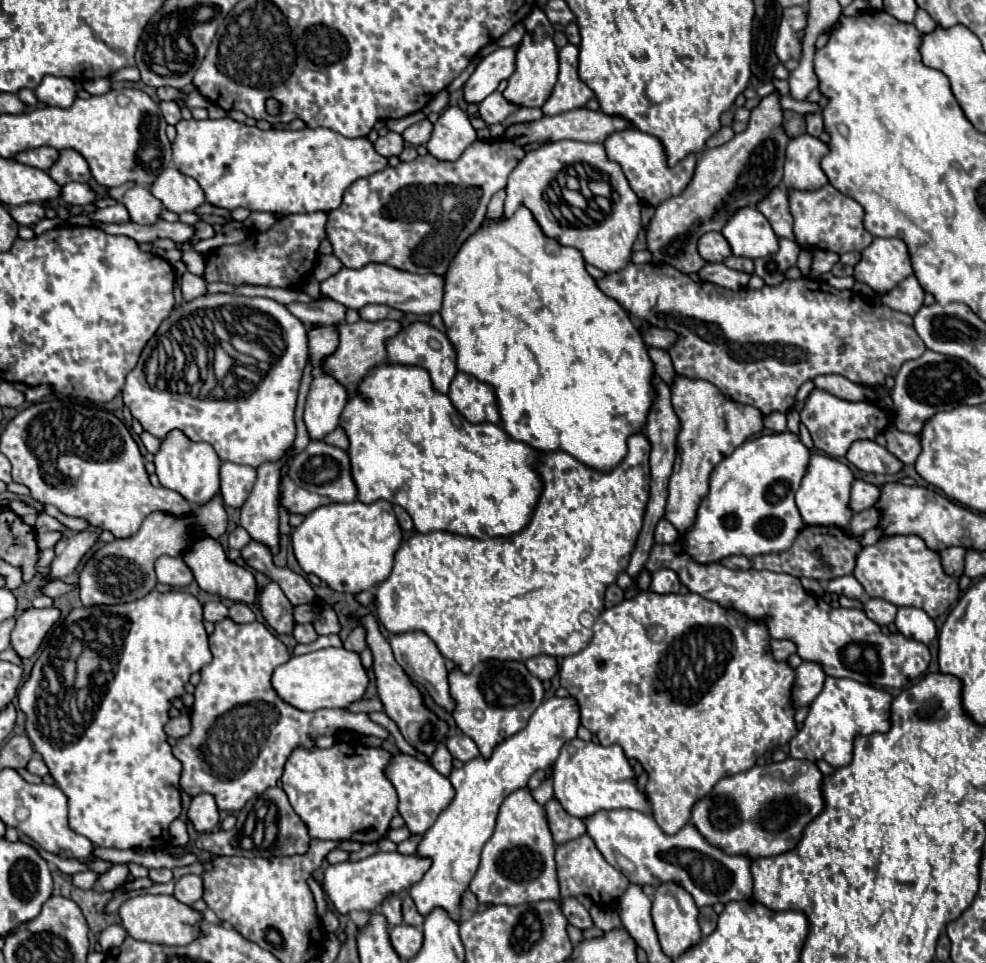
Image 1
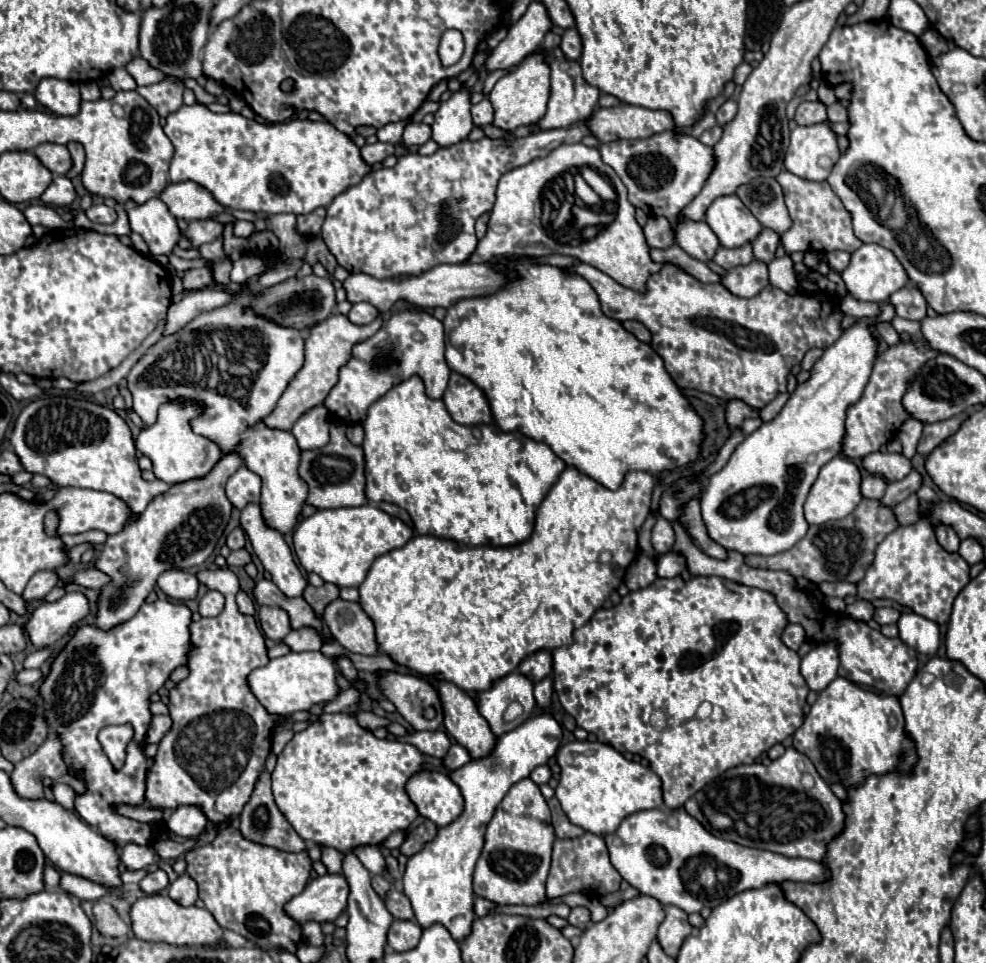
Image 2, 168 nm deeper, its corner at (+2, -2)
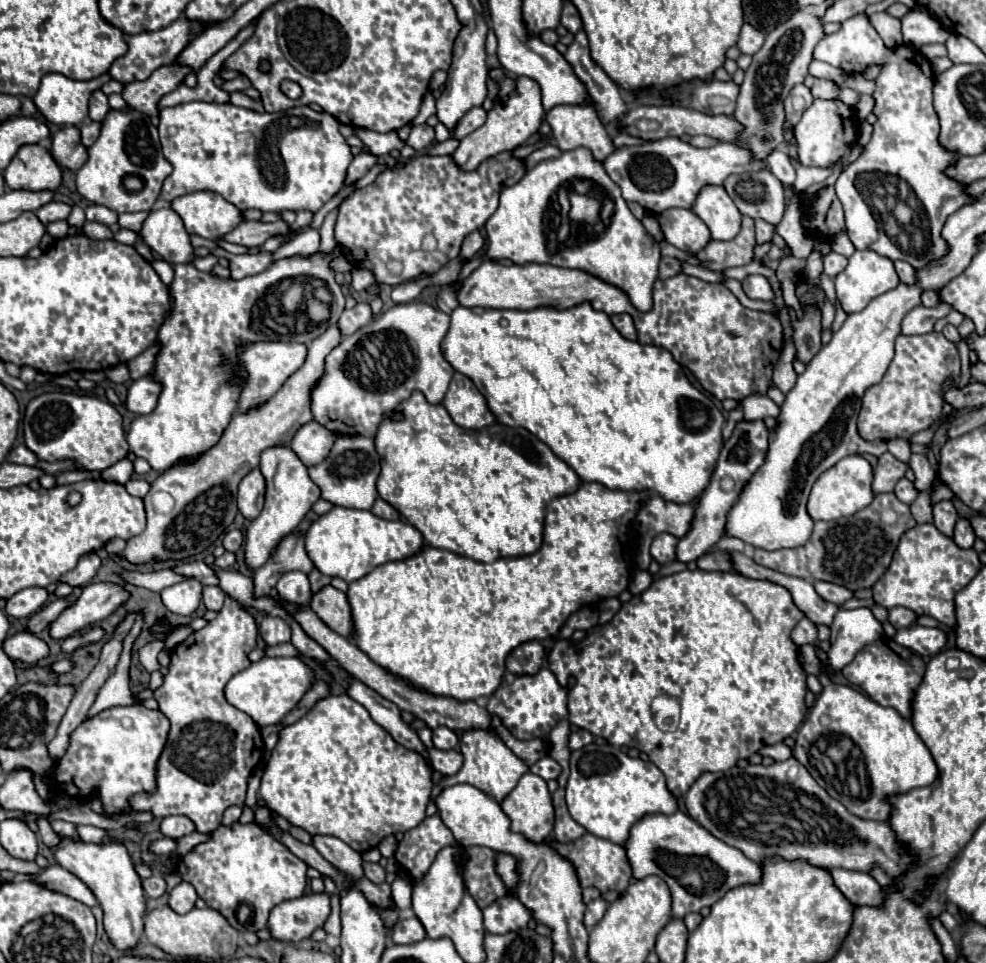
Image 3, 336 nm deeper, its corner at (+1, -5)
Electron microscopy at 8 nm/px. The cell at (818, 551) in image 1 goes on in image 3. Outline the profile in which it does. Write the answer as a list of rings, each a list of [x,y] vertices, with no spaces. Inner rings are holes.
[[[882,493],[882,495],[876,495],[866,509],[850,517],[842,517],[828,523],[818,521],[814,525],[810,539],[802,547],[780,549],[780,551],[756,549],[754,561],[758,565],[764,565],[768,569],[774,569],[786,575],[814,579],[814,581],[828,581],[828,583],[842,585],[850,591],[858,591],[862,587],[872,587],[882,577],[882,573],[888,569],[892,561],[892,553],[898,545],[900,535],[914,525],[916,521],[910,515],[910,507],[902,503],[894,493]],[[884,509],[894,509],[898,513],[898,521],[894,525],[886,525],[880,519],[880,513]]]

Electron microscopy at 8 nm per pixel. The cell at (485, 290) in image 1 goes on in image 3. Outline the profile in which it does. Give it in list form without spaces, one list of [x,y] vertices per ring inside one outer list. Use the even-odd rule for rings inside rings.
[[[588,301],[574,305],[570,309],[554,309],[554,307],[536,307],[530,311],[506,311],[506,309],[468,309],[468,307],[456,307],[452,311],[452,323],[450,329],[442,341],[442,353],[446,361],[454,367],[454,371],[466,375],[472,379],[472,383],[478,387],[478,391],[486,397],[490,411],[494,413],[496,421],[508,427],[524,427],[532,435],[536,435],[540,441],[544,441],[562,461],[566,461],[576,475],[582,481],[594,481],[602,483],[608,489],[618,491],[656,491],[662,499],[674,501],[674,503],[690,503],[694,497],[698,497],[710,483],[710,477],[716,467],[716,459],[722,447],[722,425],[724,417],[714,407],[712,399],[700,393],[684,375],[682,367],[674,361],[674,357],[660,347],[654,345],[642,345],[638,341],[628,341],[622,337],[610,317],[602,311],[594,311]]]

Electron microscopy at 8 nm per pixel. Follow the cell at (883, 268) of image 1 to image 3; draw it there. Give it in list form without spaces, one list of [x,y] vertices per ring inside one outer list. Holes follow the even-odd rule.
[[[862,249],[862,251],[854,251],[854,255],[848,259],[846,269],[836,275],[834,283],[836,283],[836,297],[842,305],[842,309],[846,313],[856,313],[856,311],[862,311],[874,297],[898,287],[900,279],[894,269],[894,263],[888,257],[884,257],[872,249]]]

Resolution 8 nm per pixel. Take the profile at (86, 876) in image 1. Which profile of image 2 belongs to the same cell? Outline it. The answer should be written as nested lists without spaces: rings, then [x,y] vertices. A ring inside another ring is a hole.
[[[47,862],[45,870],[43,870],[43,882],[47,888],[57,888],[59,886],[59,872]]]

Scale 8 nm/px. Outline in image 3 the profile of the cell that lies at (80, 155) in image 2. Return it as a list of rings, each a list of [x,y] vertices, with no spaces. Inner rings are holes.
[[[86,121],[84,125],[80,125],[82,145],[88,149],[88,147],[90,147],[90,145],[96,141],[98,133],[100,133],[100,123],[96,123],[96,121]]]

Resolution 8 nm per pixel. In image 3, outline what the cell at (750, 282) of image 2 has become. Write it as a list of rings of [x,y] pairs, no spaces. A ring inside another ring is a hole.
[[[748,275],[742,281],[742,289],[750,299],[762,299],[762,301],[772,301],[774,299],[774,293],[772,293],[772,287],[770,287],[768,279],[762,277],[762,275]]]

